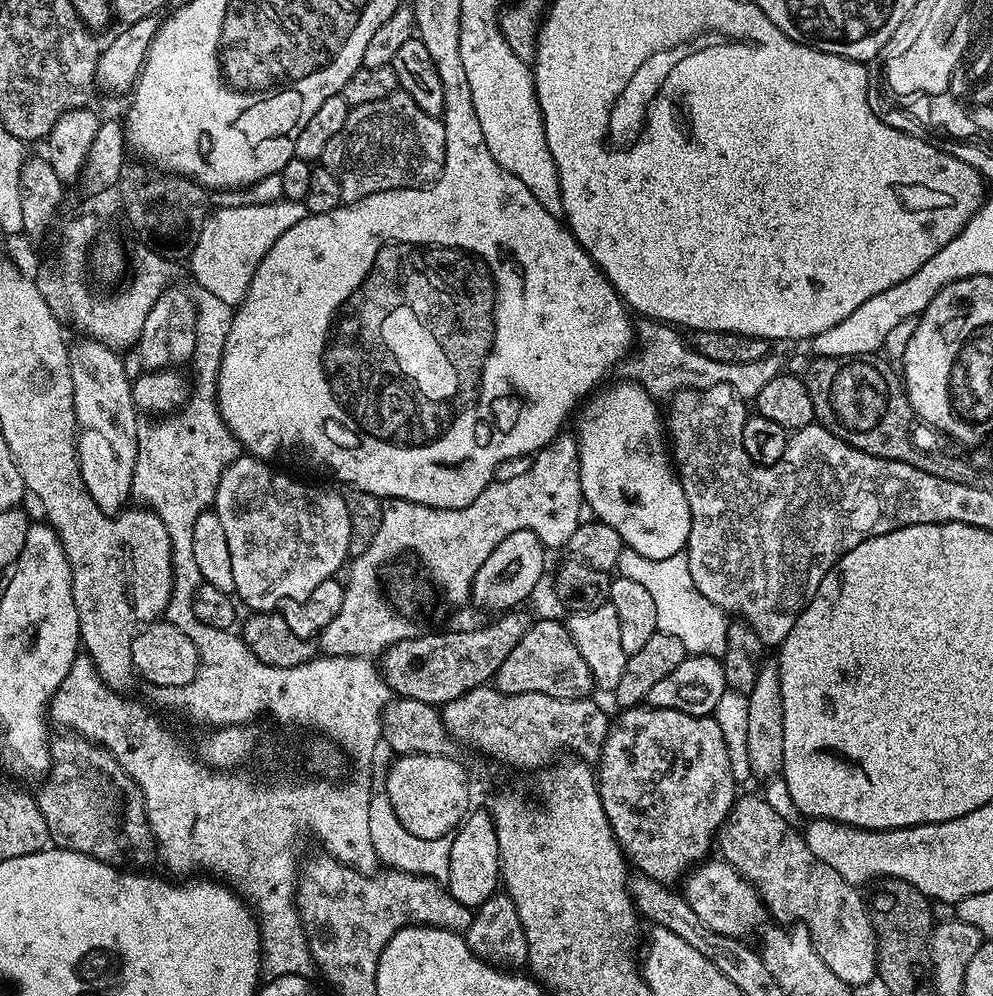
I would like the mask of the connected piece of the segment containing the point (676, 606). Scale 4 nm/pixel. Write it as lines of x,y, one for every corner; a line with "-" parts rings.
624,548
618,554
615,571
626,578
634,578
646,586
650,598
654,598
654,610
658,610
658,629
666,634
674,634
682,642
685,653
694,656
723,657
726,650
726,630
730,620
726,613
710,598
706,598
694,586
694,578
688,573
688,558
684,552
670,558
651,560
642,558
633,548

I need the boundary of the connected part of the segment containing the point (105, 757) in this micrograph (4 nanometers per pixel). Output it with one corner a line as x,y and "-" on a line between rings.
60,734
51,741
52,764
48,767
44,785
35,793
36,805
46,818
48,839
57,848
65,848
78,854
93,856
104,864
131,866
144,870
157,855
152,828
148,825
148,812
144,809
144,795
139,786
126,774
126,770
112,757
108,749
75,734

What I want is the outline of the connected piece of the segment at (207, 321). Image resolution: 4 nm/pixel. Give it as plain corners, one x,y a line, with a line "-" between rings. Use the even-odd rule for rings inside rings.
199,286
193,289
190,295
196,302
196,341
190,361
190,368
193,368
192,374
190,373
190,395
187,403
175,414
167,418
148,418
138,426
138,454
132,479
132,494
141,505
151,508
158,514
158,518
162,518
162,522
166,522
166,534
170,534
172,597
166,606
163,619
185,632
200,652
200,668
196,671
196,677
184,688
167,689
166,696
178,710
183,710
189,717
199,718
206,725
210,720
220,720
220,710
224,710
224,706
220,706
224,704
220,702
220,628
206,626
206,622
202,622
202,618
194,614
194,598
202,583
198,562
194,562
194,522
198,514
207,512
213,507
222,470
230,461
241,455
242,449
232,431
226,426
216,405
218,370
222,366
222,354
226,350
226,338
230,334
234,308
233,305
221,302
214,294
210,294
210,290
-
192,692
200,692
200,696
204,696
204,700
208,702
198,702
198,708
192,708
192,704
188,704
188,700
192,700

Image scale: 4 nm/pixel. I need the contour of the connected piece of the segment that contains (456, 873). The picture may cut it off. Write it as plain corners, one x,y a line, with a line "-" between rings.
475,809
461,821
453,833
446,887
456,901
475,910
497,891
500,884
499,874
500,851
496,828
485,809

